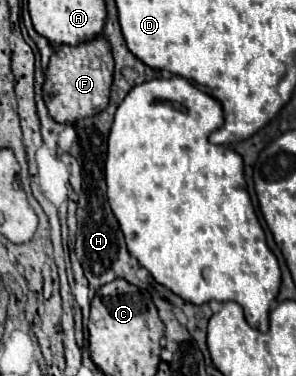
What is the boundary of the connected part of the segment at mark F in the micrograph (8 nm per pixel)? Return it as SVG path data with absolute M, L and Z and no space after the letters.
M102 35L98 39L74 47L56 45L42 85L44 103L50 111L50 117L58 123L74 123L78 119L92 117L104 111L108 107L112 77L114 77L114 59L108 41Z

